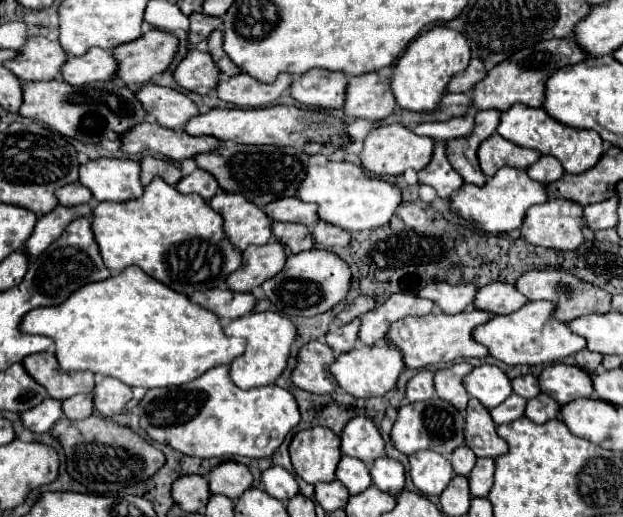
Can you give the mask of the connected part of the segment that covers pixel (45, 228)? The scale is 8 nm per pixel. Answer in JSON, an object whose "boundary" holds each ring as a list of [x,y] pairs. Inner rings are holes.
{"boundary":[[[57,205],[51,213],[37,219],[35,233],[27,239],[27,245],[23,247],[23,253],[29,259],[39,257],[55,239],[61,237],[63,229],[77,217],[91,217],[91,205],[79,205],[79,207]]]}

